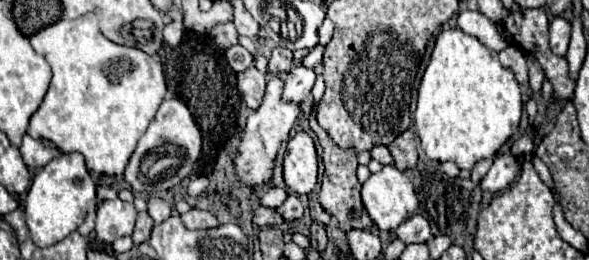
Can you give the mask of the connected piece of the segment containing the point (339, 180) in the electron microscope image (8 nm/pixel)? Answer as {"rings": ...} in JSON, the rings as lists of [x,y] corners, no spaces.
{"rings":[[[315,114],[309,116],[309,122],[311,122],[311,128],[315,130],[321,146],[323,146],[323,162],[325,162],[325,174],[323,174],[323,182],[321,182],[321,190],[317,194],[317,200],[319,204],[323,206],[325,212],[329,212],[333,218],[337,218],[339,222],[339,228],[343,232],[349,232],[353,228],[361,228],[361,230],[367,230],[373,226],[373,220],[369,218],[363,202],[361,202],[361,184],[355,176],[355,170],[357,170],[357,154],[353,150],[341,150],[333,140],[331,136],[317,124],[315,120]]]}

